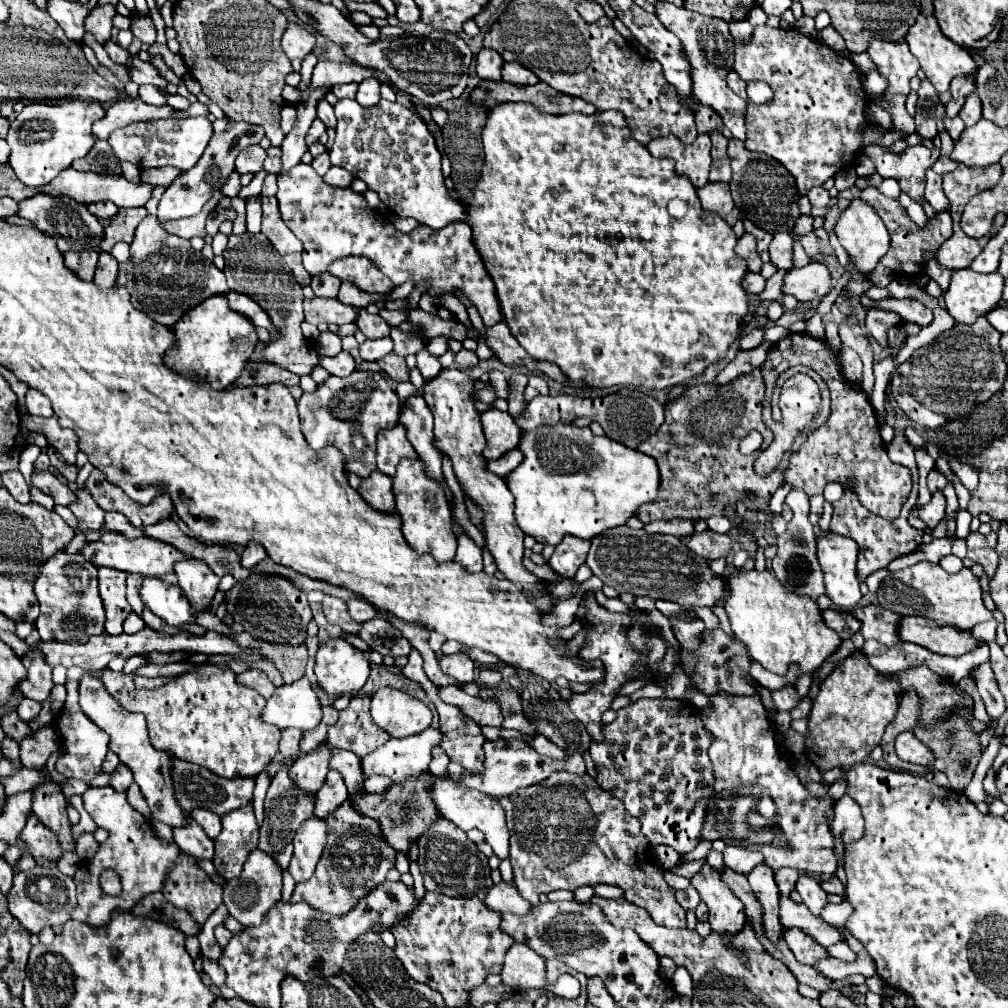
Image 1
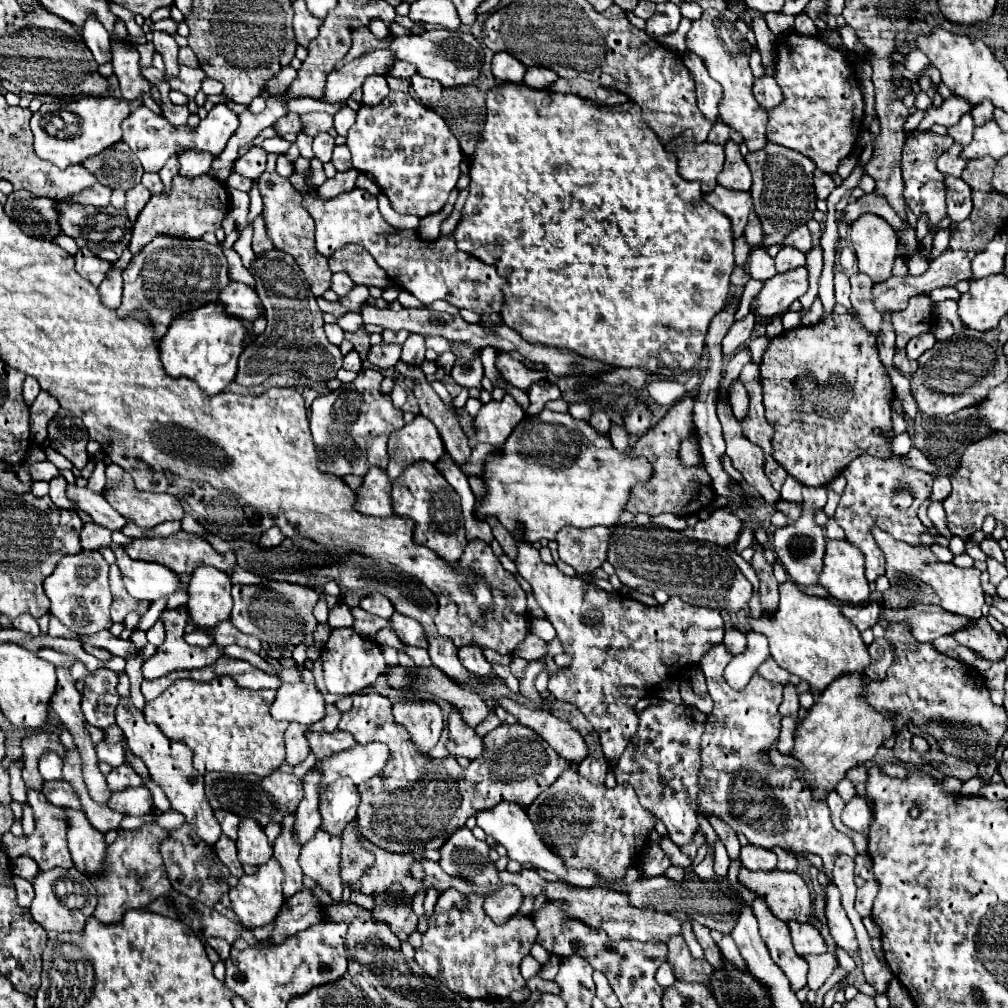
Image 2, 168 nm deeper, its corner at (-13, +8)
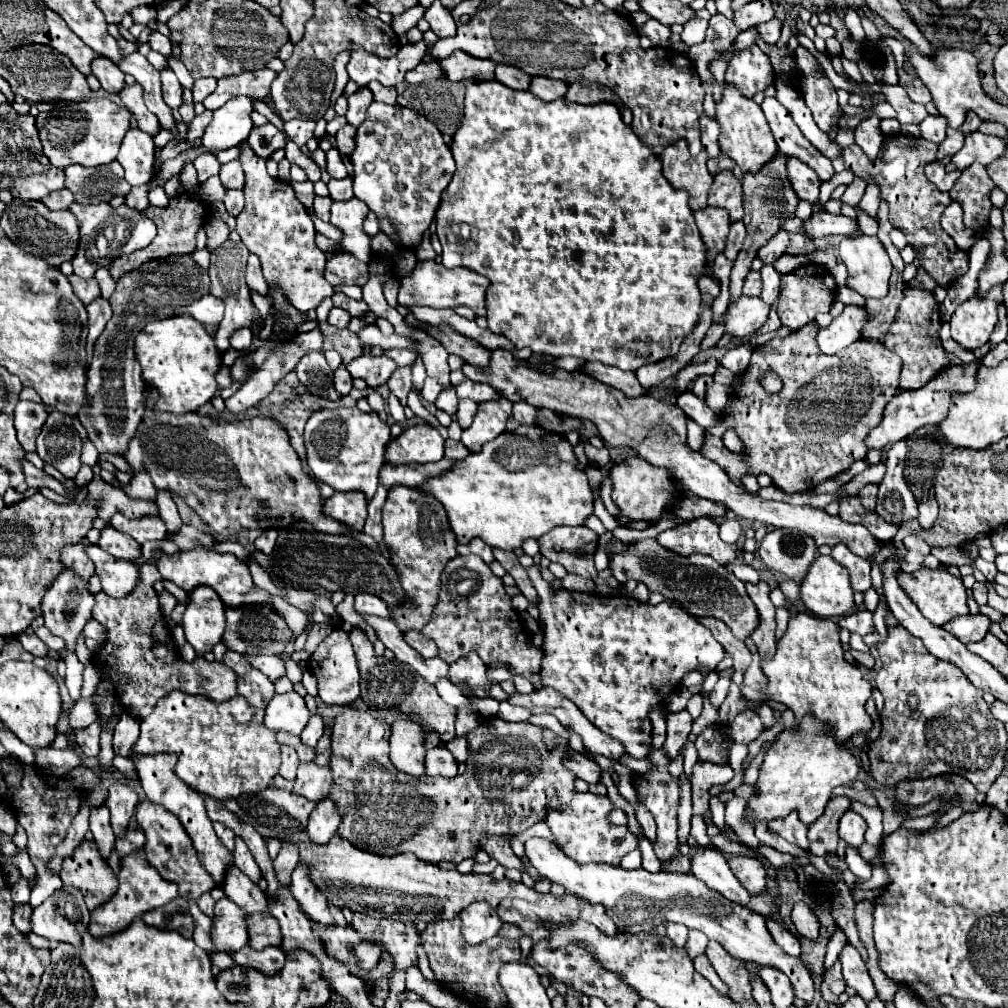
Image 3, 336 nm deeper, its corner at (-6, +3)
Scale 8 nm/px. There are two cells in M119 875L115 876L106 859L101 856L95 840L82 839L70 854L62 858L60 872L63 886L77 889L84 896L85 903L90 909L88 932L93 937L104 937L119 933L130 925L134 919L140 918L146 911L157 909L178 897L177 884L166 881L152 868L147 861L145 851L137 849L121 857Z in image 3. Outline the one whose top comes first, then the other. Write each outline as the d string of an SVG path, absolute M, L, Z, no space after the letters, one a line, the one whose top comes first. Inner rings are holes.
M84 838L62 858L58 874L63 886L80 891L87 907L93 911L107 902L118 888L118 877L107 864L95 840Z
M142 848L128 853L120 860L116 893L103 905L99 905L95 910L90 911L88 932L93 937L104 937L119 933L126 926L129 926L134 919L140 918L146 911L157 909L157 907L161 907L173 898L178 897L177 884L164 880L157 869L150 866Z

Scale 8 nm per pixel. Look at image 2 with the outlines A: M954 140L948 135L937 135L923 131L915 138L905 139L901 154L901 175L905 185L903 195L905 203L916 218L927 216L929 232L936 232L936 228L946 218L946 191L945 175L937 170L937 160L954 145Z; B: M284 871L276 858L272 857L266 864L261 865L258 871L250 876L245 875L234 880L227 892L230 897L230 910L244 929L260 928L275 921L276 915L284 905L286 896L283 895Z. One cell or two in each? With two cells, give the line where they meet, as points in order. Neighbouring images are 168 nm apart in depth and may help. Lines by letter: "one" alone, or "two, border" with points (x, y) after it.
A: one
B: one

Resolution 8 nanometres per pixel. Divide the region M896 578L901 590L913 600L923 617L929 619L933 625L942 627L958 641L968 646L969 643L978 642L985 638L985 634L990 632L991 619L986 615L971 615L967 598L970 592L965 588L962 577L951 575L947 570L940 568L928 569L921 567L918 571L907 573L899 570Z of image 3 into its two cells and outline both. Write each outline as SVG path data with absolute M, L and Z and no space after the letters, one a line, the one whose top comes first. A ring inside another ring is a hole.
M921 567L921 569L913 573L899 570L896 573L896 578L901 590L913 600L923 617L929 619L933 625L942 627L942 625L952 621L955 617L970 615L967 603L970 592L965 588L962 577L951 575L947 570L940 568L928 569Z
M965 615L955 617L942 625L942 628L958 641L968 646L969 643L978 642L985 638L985 634L990 632L991 619L986 615Z

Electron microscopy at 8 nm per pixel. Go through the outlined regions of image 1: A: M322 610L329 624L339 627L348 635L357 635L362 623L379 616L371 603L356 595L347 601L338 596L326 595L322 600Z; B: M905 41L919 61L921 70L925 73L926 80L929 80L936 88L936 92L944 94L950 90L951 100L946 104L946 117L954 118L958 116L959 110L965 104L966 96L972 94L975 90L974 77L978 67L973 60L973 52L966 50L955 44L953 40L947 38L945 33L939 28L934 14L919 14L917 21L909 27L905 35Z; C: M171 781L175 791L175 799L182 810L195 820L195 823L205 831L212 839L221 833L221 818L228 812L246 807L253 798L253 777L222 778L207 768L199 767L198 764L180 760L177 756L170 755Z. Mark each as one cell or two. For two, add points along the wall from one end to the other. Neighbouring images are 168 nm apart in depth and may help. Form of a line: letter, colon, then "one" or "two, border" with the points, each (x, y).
A: two, border (346, 601), (345, 604), (349, 615), (359, 625)
B: two, border (974, 76), (972, 74), (957, 75), (949, 83), (950, 89)
C: two, border (187, 812), (196, 807), (201, 807), (219, 816)

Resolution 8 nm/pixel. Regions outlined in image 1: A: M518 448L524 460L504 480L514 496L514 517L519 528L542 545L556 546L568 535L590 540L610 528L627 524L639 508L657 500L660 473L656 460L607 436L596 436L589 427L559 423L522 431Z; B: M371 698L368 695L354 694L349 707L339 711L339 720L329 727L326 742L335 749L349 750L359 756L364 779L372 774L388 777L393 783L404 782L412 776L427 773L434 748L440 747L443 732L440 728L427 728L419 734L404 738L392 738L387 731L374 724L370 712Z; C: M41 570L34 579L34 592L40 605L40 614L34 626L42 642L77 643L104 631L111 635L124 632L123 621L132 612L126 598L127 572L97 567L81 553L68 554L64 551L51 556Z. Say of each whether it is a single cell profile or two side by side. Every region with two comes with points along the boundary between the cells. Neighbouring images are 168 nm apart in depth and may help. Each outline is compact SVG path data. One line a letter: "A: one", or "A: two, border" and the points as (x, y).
A: one
B: two, border (391, 738), (375, 749), (360, 759)
C: two, border (98, 567), (97, 589), (102, 600), (105, 615), (104, 630)

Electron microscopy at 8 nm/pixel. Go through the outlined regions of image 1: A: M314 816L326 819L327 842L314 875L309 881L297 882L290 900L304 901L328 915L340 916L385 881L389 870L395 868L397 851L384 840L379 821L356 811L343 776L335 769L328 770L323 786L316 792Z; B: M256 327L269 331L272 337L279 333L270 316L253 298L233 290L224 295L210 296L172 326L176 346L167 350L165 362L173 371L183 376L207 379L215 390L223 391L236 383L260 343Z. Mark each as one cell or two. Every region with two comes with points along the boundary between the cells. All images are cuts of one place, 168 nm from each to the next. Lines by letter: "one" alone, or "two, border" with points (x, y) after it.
A: two, border (350, 798), (337, 808), (326, 818)
B: two, border (226, 294), (229, 307), (245, 315), (255, 327)

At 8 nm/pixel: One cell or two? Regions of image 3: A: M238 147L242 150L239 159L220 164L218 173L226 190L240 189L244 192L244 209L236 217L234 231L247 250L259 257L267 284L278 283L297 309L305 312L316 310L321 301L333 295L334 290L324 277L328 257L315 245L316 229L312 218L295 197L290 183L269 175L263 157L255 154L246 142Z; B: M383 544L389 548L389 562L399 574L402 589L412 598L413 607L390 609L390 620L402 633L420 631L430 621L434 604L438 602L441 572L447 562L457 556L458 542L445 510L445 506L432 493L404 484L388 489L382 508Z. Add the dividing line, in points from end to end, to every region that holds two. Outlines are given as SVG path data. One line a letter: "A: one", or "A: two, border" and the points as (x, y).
A: two, border (239, 159), (244, 174), (243, 189)
B: one

